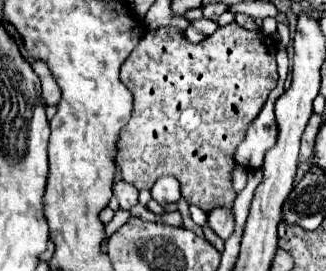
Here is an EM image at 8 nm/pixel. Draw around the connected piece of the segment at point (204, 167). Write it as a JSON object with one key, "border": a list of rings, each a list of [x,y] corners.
{"border":[[[229,23],[225,27],[219,27],[213,35],[209,35],[203,43],[191,43],[185,39],[183,31],[175,29],[175,27],[161,27],[155,31],[147,31],[145,39],[139,43],[139,47],[133,49],[133,53],[127,57],[127,61],[121,65],[121,81],[125,83],[125,87],[133,93],[133,113],[129,123],[121,129],[119,141],[117,141],[117,153],[115,153],[115,165],[121,169],[121,177],[123,181],[135,185],[137,189],[151,189],[155,179],[159,175],[173,175],[177,177],[177,181],[181,183],[181,195],[189,205],[197,205],[201,207],[205,213],[209,213],[215,207],[231,207],[233,199],[235,199],[235,191],[231,187],[231,171],[235,167],[235,149],[237,145],[243,141],[245,137],[245,129],[247,125],[257,117],[257,113],[261,111],[261,107],[265,105],[269,93],[275,89],[275,81],[277,81],[277,65],[273,63],[273,53],[277,51],[277,43],[267,37],[265,33],[259,31],[247,31],[243,27],[239,27],[237,23]]]}

